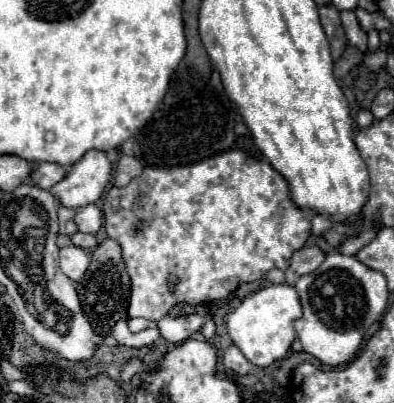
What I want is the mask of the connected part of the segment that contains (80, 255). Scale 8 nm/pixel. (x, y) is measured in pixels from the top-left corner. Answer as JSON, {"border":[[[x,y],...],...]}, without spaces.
{"border":[[[74,245],[60,249],[60,269],[68,279],[80,281],[88,269],[88,263],[90,263],[90,255],[84,249]]]}

